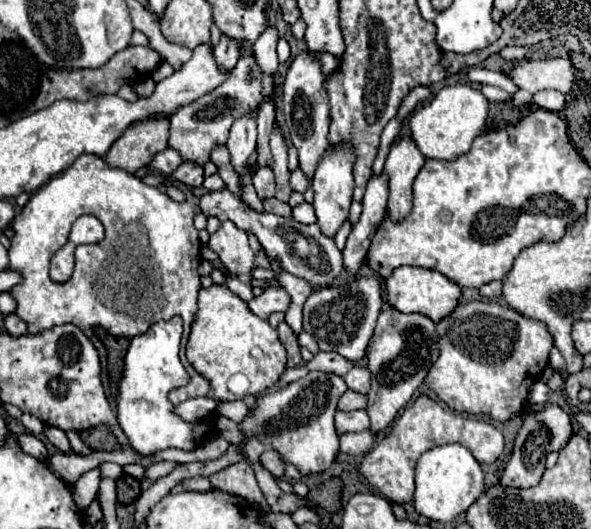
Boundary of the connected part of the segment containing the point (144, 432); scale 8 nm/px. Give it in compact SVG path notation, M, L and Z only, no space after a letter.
M173 316L171 320L155 322L151 330L143 336L131 340L125 370L119 382L119 398L117 398L117 420L131 442L131 448L143 456L151 456L155 452L167 448L179 450L195 450L201 442L215 436L213 420L203 422L183 422L173 414L173 404L167 400L167 394L179 386L185 386L189 374L185 372L179 360L179 342L183 332L183 320Z

